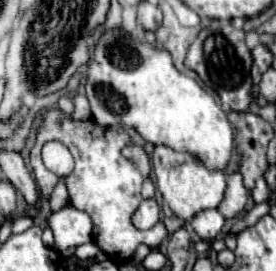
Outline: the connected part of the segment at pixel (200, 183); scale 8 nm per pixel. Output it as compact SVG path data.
M157 145L151 157L152 174L157 189L169 203L173 215L183 221L191 221L203 209L215 209L225 193L225 173L209 171L197 157L189 153L173 151L165 145Z

